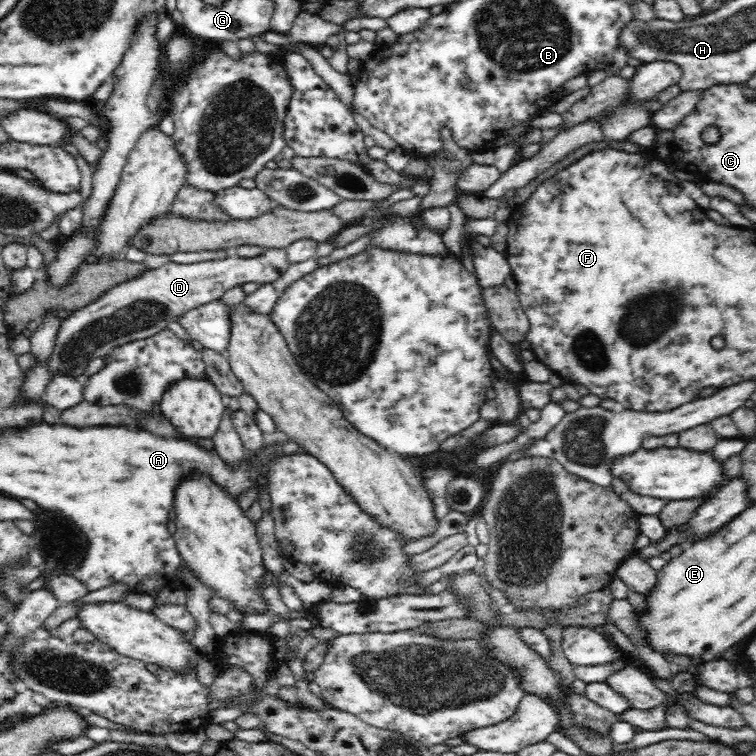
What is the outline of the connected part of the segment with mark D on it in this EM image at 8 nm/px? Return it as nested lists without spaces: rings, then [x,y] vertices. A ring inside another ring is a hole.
[[[270,248],[254,258],[240,258],[230,255],[222,260],[208,260],[192,264],[177,264],[168,261],[158,269],[151,269],[134,277],[122,284],[116,285],[108,292],[105,292],[98,300],[84,308],[75,310],[64,319],[56,330],[54,346],[50,352],[50,358],[46,360],[46,369],[51,378],[54,376],[70,376],[75,380],[84,380],[88,362],[98,358],[107,357],[113,348],[122,346],[133,340],[142,340],[149,336],[158,334],[166,329],[170,322],[179,322],[179,318],[189,310],[199,306],[217,301],[224,296],[224,293],[235,286],[246,284],[246,282],[257,282],[262,284],[272,283],[288,270],[291,262],[288,260],[286,249]]]

